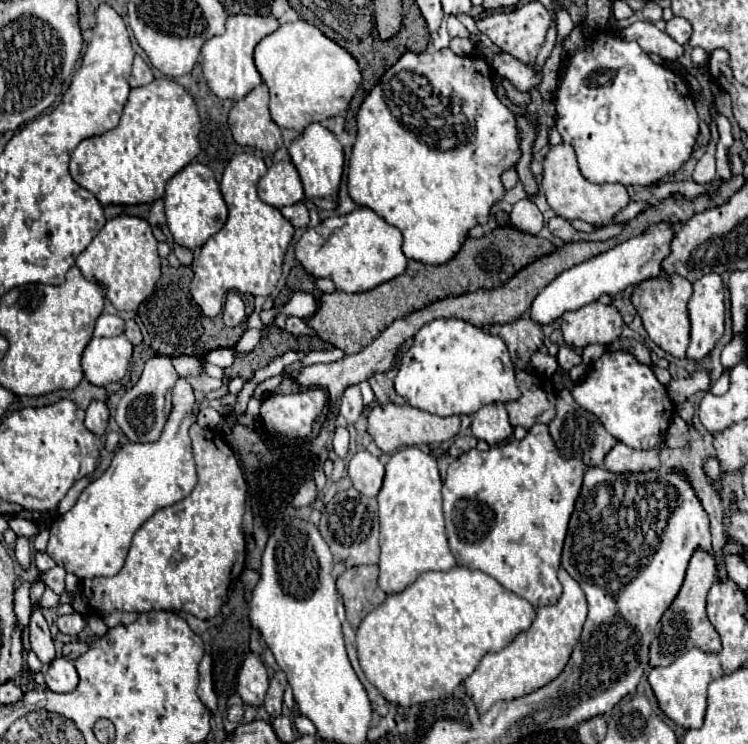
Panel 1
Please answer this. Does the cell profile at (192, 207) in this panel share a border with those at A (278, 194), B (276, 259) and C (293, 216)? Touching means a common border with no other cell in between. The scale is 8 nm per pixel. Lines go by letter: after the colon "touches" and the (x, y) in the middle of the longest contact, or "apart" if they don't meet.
A: apart
B: touches (227, 214)
C: apart

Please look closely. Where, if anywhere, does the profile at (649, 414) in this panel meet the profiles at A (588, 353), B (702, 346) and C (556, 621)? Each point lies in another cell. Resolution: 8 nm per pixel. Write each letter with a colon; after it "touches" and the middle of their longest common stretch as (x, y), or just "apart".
A: touches (598, 357)
B: apart
C: apart

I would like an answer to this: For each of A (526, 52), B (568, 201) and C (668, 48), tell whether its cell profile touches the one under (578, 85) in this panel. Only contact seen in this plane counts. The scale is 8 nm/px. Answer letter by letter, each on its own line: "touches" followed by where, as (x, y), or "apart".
A: apart
B: touches (582, 173)
C: touches (635, 41)

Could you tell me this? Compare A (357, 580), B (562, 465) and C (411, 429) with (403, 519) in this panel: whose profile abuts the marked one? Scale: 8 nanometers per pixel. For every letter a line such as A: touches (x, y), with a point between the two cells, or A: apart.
A: touches (379, 582)
B: touches (444, 523)
C: touches (406, 446)

